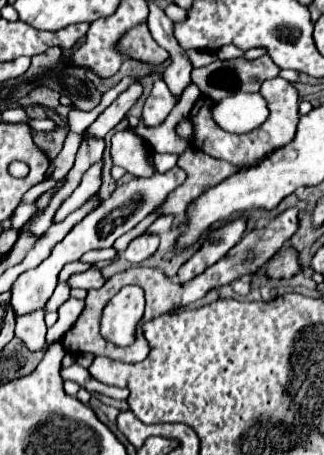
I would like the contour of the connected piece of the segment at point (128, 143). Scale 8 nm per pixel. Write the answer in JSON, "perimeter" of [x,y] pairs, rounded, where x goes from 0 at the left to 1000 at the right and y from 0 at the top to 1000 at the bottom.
{"perimeter":[[[404,288],[361,290],[346,303],[349,358],[386,367],[417,389],[454,389],[472,380],[472,367],[454,354],[460,336],[460,319]]]}

